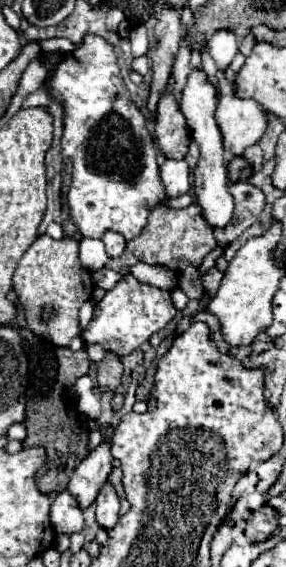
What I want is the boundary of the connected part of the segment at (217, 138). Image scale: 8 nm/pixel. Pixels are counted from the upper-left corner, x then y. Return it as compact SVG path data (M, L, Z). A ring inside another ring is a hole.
M193 70L189 74L187 86L183 90L181 98L181 112L187 118L187 126L191 130L191 138L199 144L201 156L197 162L197 168L193 172L193 188L195 188L195 200L201 206L201 214L205 222L211 228L227 226L229 218L233 214L233 196L229 194L229 174L227 174L227 156L221 142L221 132L215 122L215 108L217 108L217 90L207 82L207 76L203 70Z

